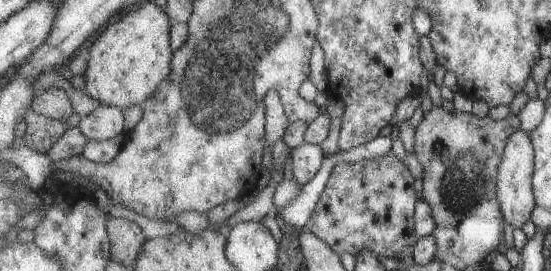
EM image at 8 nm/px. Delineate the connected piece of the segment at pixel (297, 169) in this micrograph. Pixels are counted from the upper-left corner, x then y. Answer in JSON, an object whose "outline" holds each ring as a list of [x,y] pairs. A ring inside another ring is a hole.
{"outline":[[[302,143],[292,152],[293,178],[297,179],[301,186],[311,182],[317,176],[317,172],[321,170],[323,160],[325,160],[325,152],[321,146]]]}

